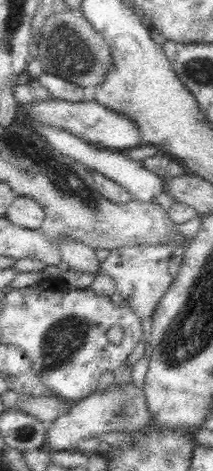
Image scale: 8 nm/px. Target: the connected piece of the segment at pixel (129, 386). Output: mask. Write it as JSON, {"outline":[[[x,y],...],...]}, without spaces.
{"outline":[[[132,380],[123,385],[116,385],[114,382],[103,393],[96,391],[86,398],[70,403],[68,413],[47,425],[46,442],[42,449],[50,452],[76,451],[77,443],[83,438],[94,438],[110,431],[137,433],[150,425],[153,423],[143,389],[136,387]]]}

